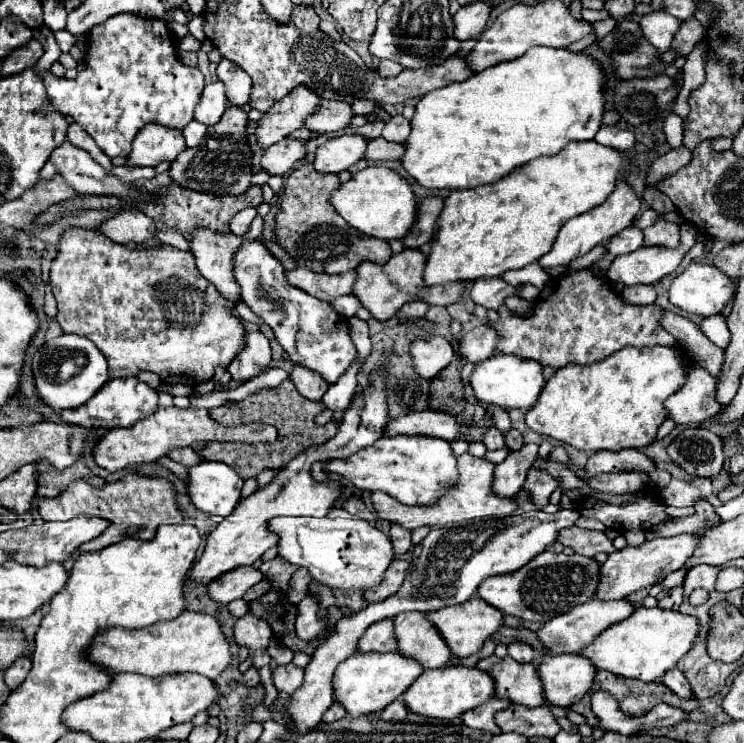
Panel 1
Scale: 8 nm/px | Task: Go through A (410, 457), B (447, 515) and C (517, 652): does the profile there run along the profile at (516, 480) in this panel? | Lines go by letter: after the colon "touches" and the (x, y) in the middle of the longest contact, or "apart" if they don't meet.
A: apart
B: touches (492, 490)
C: apart

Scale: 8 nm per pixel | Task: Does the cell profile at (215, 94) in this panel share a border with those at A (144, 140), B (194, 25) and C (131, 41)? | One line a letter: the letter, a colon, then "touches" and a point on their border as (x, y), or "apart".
A: apart
B: apart
C: touches (198, 101)

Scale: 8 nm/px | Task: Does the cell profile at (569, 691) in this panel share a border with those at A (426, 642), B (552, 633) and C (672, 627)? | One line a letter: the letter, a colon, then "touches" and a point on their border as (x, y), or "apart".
A: apart
B: touches (562, 654)
C: touches (587, 661)

